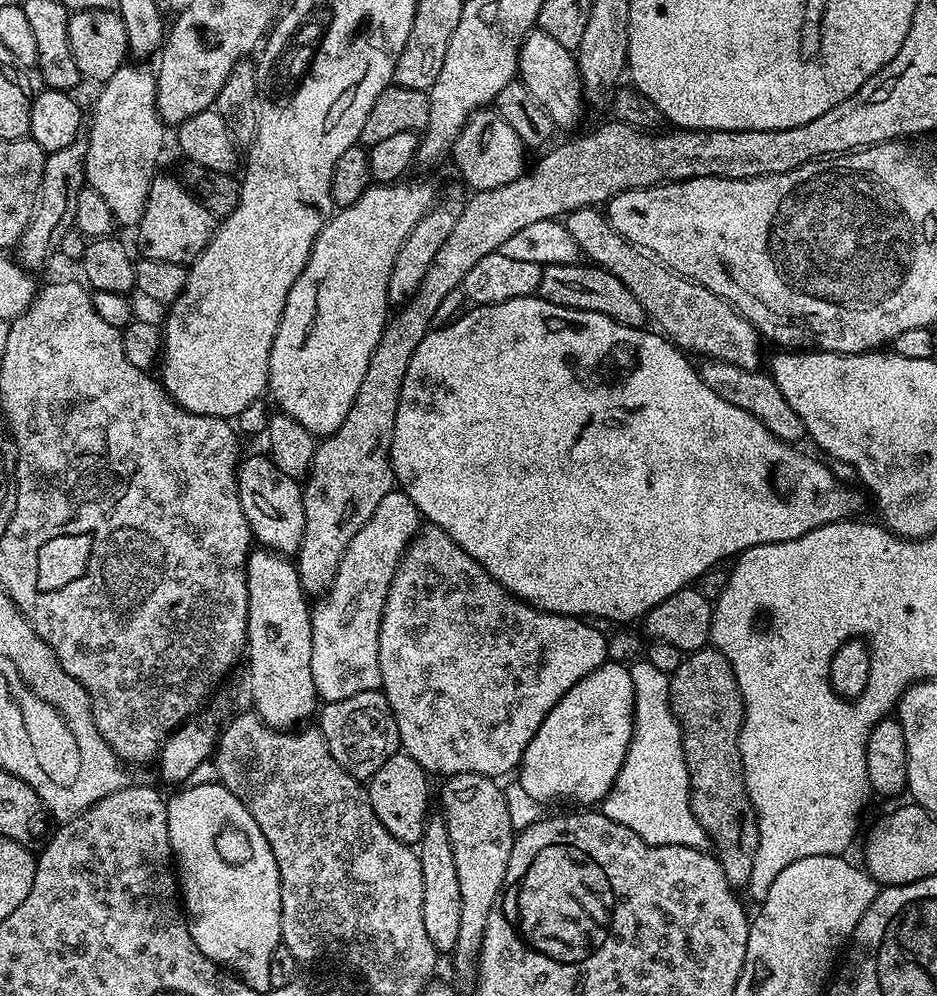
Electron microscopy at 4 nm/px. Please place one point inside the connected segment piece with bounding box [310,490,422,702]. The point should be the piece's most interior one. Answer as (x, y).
(346, 621)

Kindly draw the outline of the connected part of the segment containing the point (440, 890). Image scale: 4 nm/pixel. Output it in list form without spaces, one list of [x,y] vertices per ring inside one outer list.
[[[429,819],[418,845],[418,855],[422,866],[422,922],[426,925],[426,934],[430,934],[430,942],[434,942],[437,953],[455,953],[458,930],[462,930],[462,894],[450,834],[443,819]]]

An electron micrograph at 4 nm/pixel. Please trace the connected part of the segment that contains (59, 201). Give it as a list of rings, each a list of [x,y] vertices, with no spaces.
[[[77,138],[62,150],[49,152],[44,158],[44,173],[40,183],[40,195],[36,197],[36,208],[32,220],[26,226],[18,245],[19,263],[29,270],[37,270],[48,260],[48,255],[57,251],[60,239],[76,223],[74,210],[78,206],[78,194],[86,186],[87,139]]]

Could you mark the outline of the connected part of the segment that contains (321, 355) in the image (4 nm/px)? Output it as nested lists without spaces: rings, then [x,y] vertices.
[[[426,181],[404,183],[373,183],[358,202],[329,216],[324,229],[316,235],[302,274],[298,274],[294,286],[290,286],[270,350],[268,392],[276,399],[275,407],[279,411],[306,426],[317,438],[334,434],[334,430],[346,422],[346,414],[350,414],[350,406],[354,406],[354,398],[358,398],[358,386],[362,386],[362,378],[366,378],[370,354],[374,354],[384,325],[390,319],[388,283],[394,270],[394,258],[398,258],[398,250],[402,250],[402,242],[406,242],[410,230],[414,230],[437,203],[438,195]]]

